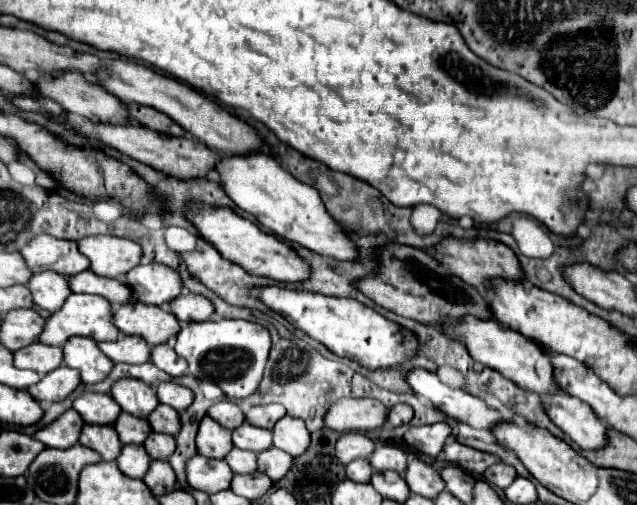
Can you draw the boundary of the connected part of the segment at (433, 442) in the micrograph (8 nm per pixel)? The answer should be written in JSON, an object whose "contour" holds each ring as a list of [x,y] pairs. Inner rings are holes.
{"contour":[[[448,423],[422,425],[422,427],[408,429],[404,435],[404,441],[410,447],[414,447],[414,449],[430,455],[430,457],[436,457],[442,451],[450,433],[452,433],[452,427]]]}

